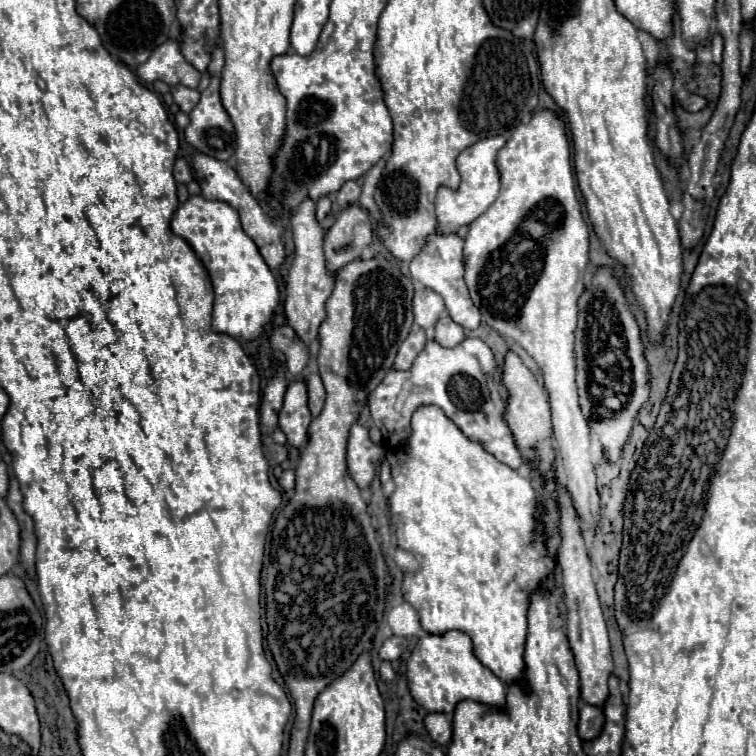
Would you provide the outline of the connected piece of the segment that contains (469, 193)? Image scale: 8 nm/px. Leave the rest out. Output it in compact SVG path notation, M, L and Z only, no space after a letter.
M490 136L462 150L456 158L460 172L460 186L456 190L442 188L436 192L436 234L450 234L460 226L470 224L496 200L500 188L500 172L496 168L496 154L506 144L504 136Z

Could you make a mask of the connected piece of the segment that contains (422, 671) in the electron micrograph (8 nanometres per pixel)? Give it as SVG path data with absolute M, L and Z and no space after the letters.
M446 632L444 636L426 634L406 660L410 692L428 712L454 714L462 700L474 700L488 706L506 704L506 686L472 654L472 642L464 632Z

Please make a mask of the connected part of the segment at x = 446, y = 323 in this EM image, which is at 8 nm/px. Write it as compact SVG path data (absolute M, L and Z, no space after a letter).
M444 316L438 320L436 324L436 336L434 340L442 346L458 346L462 340L466 338L464 328L460 324L456 324L454 320L450 320L450 316Z

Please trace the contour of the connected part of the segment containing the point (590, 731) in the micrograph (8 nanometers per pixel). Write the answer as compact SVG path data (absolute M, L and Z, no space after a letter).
M584 704L580 708L580 720L578 720L578 736L582 740L592 740L602 732L604 714L600 708L594 708L590 704Z

